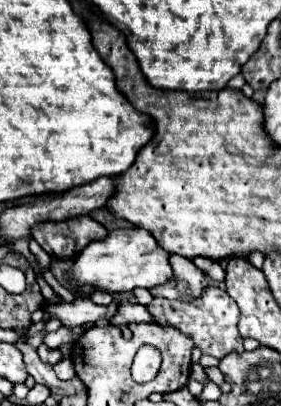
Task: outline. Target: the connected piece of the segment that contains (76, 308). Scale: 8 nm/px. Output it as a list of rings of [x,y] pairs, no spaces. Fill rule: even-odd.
[[[73,299],[71,303],[51,303],[45,307],[45,313],[49,319],[59,319],[63,327],[75,327],[75,325],[89,325],[99,319],[109,319],[113,317],[117,309],[117,301],[113,301],[107,307],[95,305],[91,299]]]

